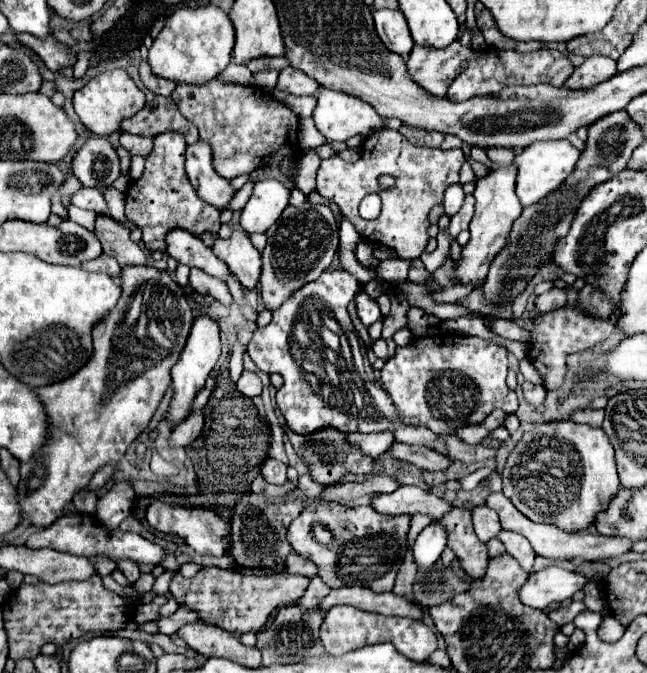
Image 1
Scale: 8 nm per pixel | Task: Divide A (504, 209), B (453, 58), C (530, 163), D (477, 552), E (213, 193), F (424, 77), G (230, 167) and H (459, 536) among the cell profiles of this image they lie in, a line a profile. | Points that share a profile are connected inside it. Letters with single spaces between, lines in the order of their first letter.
A
B F
C
D H
E
G

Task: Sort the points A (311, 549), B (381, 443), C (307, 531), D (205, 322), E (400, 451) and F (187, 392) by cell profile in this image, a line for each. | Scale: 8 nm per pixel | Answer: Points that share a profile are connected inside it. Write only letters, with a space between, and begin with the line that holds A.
A C
B
D F
E

